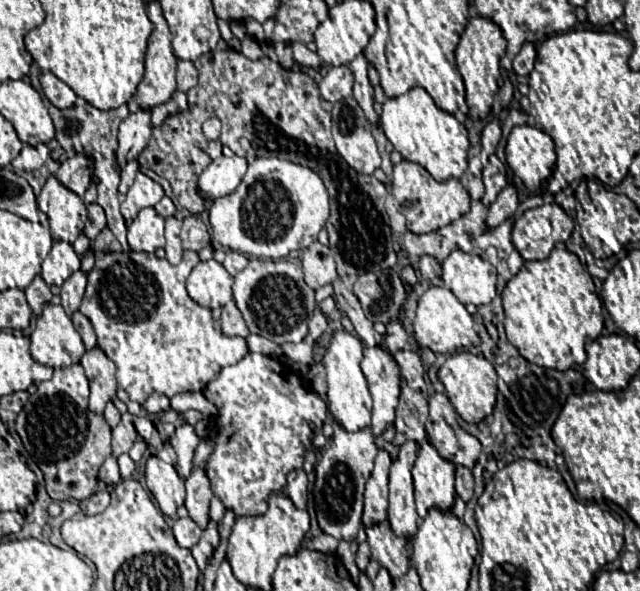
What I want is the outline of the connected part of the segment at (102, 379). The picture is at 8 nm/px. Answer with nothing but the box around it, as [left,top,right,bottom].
[81,346,117,414]

